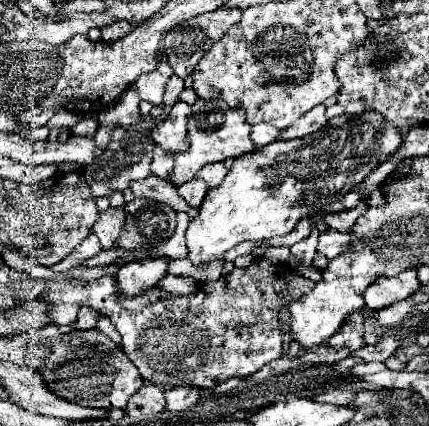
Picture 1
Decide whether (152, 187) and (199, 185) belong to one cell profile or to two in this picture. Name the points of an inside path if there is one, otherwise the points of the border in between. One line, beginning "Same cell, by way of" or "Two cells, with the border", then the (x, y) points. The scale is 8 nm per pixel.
Two cells, with the border (177, 187), (178, 193), (187, 201), (187, 204), (189, 206), (192, 206), (193, 208), (199, 208)

